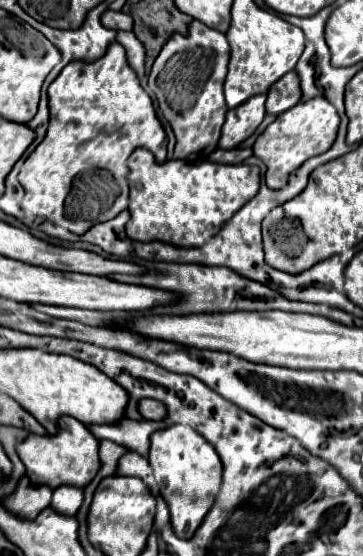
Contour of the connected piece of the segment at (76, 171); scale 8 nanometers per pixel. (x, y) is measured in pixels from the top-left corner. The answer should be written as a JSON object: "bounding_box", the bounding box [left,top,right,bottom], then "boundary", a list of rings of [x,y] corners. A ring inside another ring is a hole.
{"bounding_box":[19,42,167,236],"boundary":[[[113,42],[101,60],[83,64],[73,62],[61,70],[61,74],[47,88],[49,96],[49,128],[43,142],[29,154],[19,172],[19,182],[25,188],[21,210],[27,216],[41,216],[69,232],[81,236],[93,224],[113,220],[127,208],[127,158],[137,148],[153,152],[157,162],[167,160],[167,138],[161,122],[155,116],[153,102],[139,86],[135,72],[125,60],[121,44]]]}

